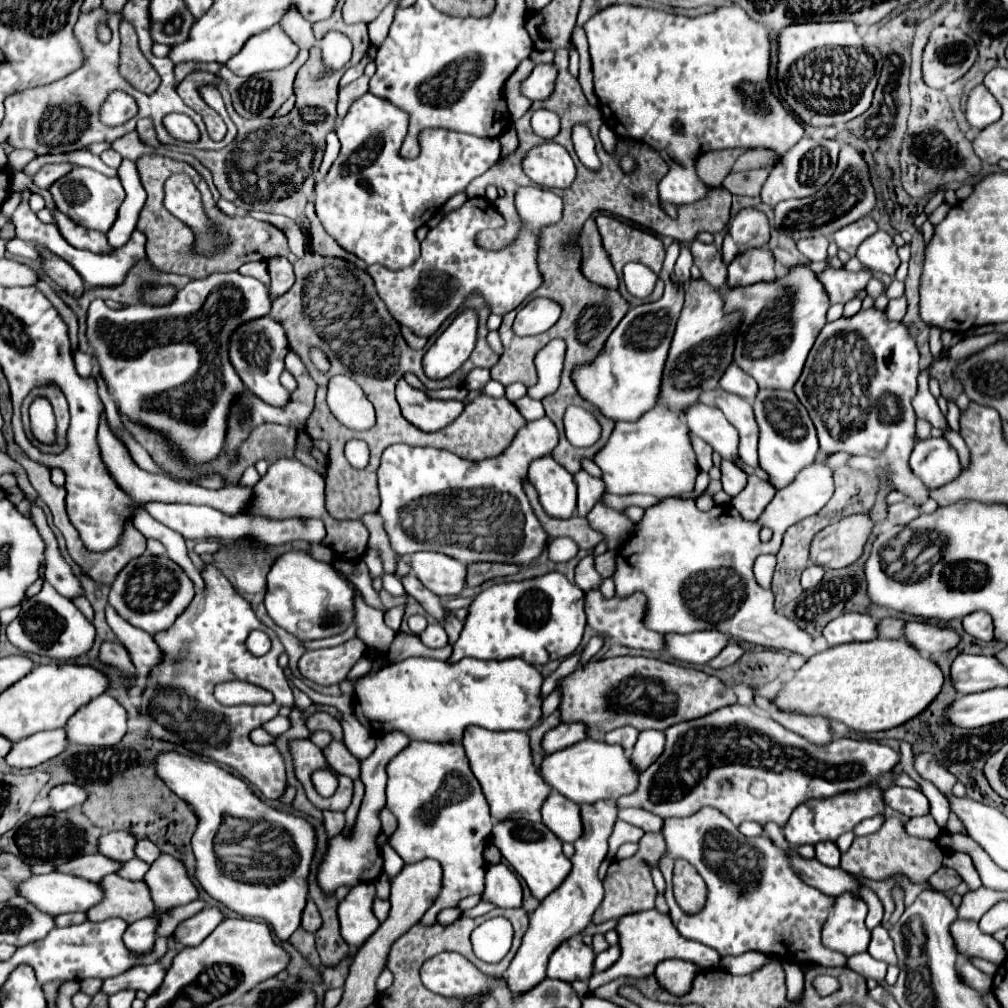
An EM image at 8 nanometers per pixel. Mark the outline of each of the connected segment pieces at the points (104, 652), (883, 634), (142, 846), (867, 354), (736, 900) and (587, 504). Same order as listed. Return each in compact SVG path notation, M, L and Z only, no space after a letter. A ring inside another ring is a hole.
M103 642L101 650L99 650L99 658L103 660L103 664L113 666L113 668L129 674L129 676L135 674L135 666L129 660L129 652L119 642Z
M885 618L879 622L879 638L903 638L905 620L901 618Z
M139 840L137 846L135 846L135 854L137 854L137 858L141 858L143 862L153 864L153 862L159 858L161 850L159 850L151 840Z
M869 308L857 312L853 318L839 318L823 326L807 356L807 364L795 384L795 394L807 408L817 428L821 452L869 454L887 460L889 466L887 478L895 484L897 490L909 496L907 502L921 506L929 498L929 490L923 488L923 482L915 478L915 474L907 464L911 448L915 446L913 436L917 416L913 412L911 398L917 392L917 376L919 376L919 352L915 340L909 336L909 330L901 322L889 320L885 312Z
M701 808L697 814L687 816L687 818L667 818L665 826L663 826L663 836L665 836L667 848L669 848L667 856L661 860L661 872L667 882L665 898L671 908L669 914L673 918L673 924L677 926L681 936L685 936L689 940L703 942L705 946L715 948L721 956L739 956L739 954L755 950L755 952L763 952L763 954L779 958L779 960L795 962L799 966L809 966L809 964L847 966L847 956L843 956L835 950L827 950L821 944L821 930L823 930L827 916L833 910L835 898L805 884L795 874L795 870L791 866L791 856L785 850L781 850L779 846L775 846L769 840L769 836L757 836L757 838L743 836L737 830L737 826L733 826L733 822L727 820L727 816L723 816L715 808ZM677 856L691 862L707 884L707 890L709 890L707 904L699 914L685 914L673 898L671 878L673 878L673 866L675 866Z
M577 472L575 482L577 482L577 490L579 490L577 514L587 516L603 494L603 482L599 478L587 474L587 472Z

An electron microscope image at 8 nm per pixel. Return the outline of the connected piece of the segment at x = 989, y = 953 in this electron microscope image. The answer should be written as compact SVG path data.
M957 918L955 924L951 924L951 936L955 940L957 952L965 958L983 958L995 964L1001 964L1007 958L1003 944L981 932L975 920Z

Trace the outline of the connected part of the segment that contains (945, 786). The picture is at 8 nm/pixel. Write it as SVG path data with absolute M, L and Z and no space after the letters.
M921 752L919 756L915 756L915 770L929 782L933 782L939 792L943 794L951 794L953 784L957 782L957 778L929 752Z

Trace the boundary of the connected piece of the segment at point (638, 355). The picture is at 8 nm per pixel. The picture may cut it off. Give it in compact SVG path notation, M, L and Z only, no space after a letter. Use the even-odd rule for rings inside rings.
M679 242L667 248L665 264L659 277L665 282L665 296L657 302L635 306L619 322L609 336L605 348L593 364L575 368L573 380L585 400L595 404L611 420L639 420L647 410L659 402L659 380L663 376L663 364L671 346L671 336L683 308L683 284L675 278L675 260L679 256Z

